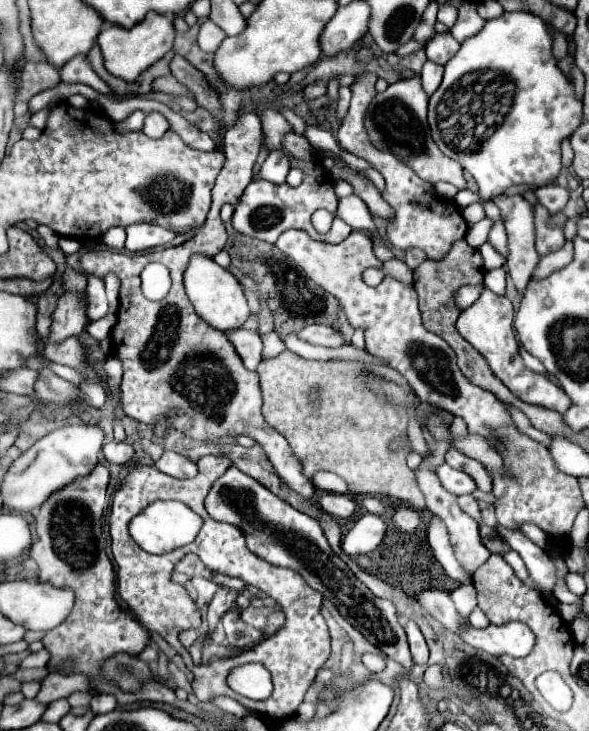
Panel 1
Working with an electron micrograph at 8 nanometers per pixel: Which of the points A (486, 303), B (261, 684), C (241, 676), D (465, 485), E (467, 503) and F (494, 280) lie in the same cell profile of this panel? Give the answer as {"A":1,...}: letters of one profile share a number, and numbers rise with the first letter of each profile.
{"A":1,"B":2,"C":2,"D":3,"E":4,"F":5}

